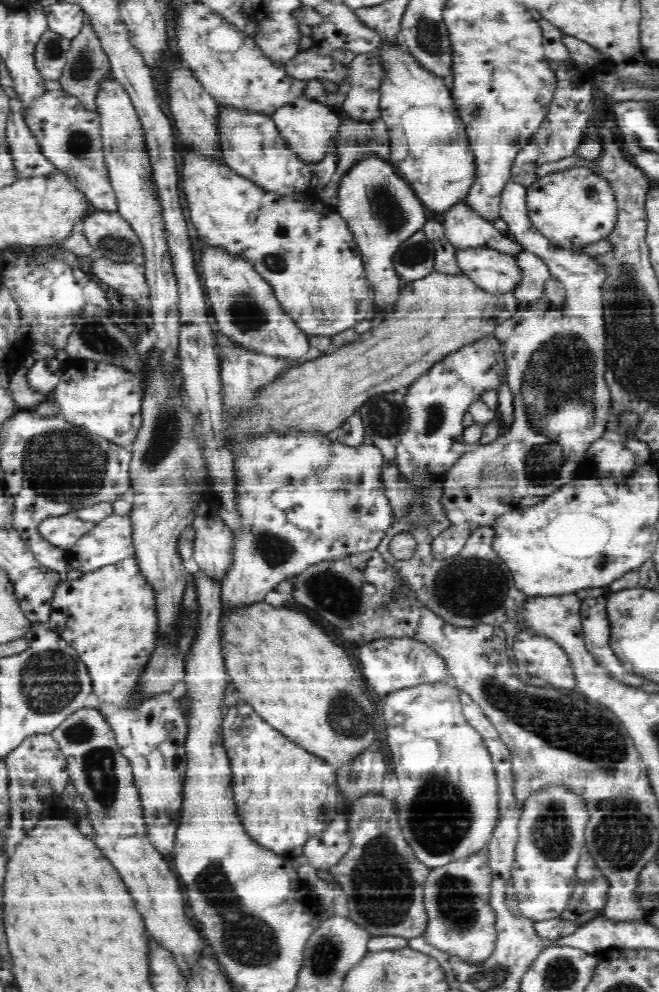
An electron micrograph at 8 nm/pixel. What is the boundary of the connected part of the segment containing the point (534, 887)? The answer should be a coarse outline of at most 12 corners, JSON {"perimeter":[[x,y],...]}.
{"perimeter":[[560,786],[524,801],[512,876],[518,910],[557,918],[589,821]]}

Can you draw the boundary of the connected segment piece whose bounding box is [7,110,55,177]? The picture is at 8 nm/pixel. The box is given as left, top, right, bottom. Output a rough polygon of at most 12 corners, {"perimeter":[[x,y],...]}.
{"perimeter":[[10,110],[7,137],[22,176],[55,169],[21,110]]}

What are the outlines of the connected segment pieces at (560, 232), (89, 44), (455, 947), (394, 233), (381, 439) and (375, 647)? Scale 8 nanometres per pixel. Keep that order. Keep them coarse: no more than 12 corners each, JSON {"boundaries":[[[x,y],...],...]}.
{"boundaries":[[[584,167],[528,187],[531,221],[574,251],[616,222],[610,185]],[[85,16],[70,39],[62,88],[97,112],[97,96],[114,81],[100,37]],[[487,850],[436,866],[423,937],[478,964],[493,953]],[[382,159],[358,161],[336,209],[355,234],[372,326],[404,290],[394,258],[424,204]],[[403,390],[366,399],[365,435],[394,460],[409,427]],[[378,638],[358,654],[381,697],[450,675],[432,647]]]}

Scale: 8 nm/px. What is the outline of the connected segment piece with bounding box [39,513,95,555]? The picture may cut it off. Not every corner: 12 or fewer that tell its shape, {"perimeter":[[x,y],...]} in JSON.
{"perimeter":[[75,513],[44,519],[46,540],[70,555],[95,523]]}

